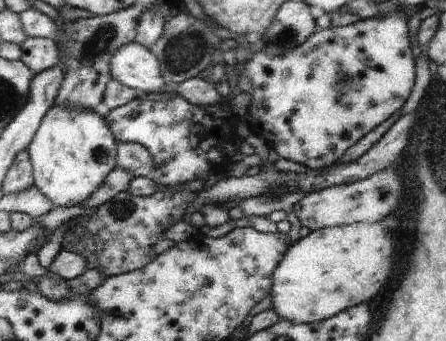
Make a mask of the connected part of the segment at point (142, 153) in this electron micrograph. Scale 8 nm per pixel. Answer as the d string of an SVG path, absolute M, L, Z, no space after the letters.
M120 143L117 150L117 167L129 172L133 178L148 177L156 169L153 155L139 143Z

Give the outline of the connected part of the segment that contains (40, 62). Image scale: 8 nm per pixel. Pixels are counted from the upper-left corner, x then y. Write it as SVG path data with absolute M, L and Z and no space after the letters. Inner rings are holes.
M28 37L21 45L20 59L33 72L45 72L59 62L59 46L47 37Z

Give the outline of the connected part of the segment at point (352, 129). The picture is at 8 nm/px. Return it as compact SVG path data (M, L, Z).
M393 10L381 18L359 19L344 27L316 30L281 56L252 52L243 62L242 73L251 82L251 98L242 120L277 152L281 164L317 171L339 163L349 146L400 110L407 100L415 74L408 36L405 14Z

